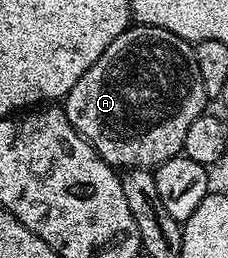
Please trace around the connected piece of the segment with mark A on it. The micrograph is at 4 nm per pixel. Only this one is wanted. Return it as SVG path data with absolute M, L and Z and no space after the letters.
M140 24L130 25L128 30L115 36L115 40L111 40L111 44L107 44L103 56L99 56L99 60L95 60L95 64L91 64L91 68L87 68L87 72L83 72L83 76L79 76L79 80L75 80L75 88L71 88L71 92L66 94L63 99L63 109L67 120L71 120L71 128L75 128L75 132L79 132L79 136L87 139L95 148L95 152L99 152L102 160L114 168L156 168L167 160L178 157L183 151L183 140L187 140L187 128L191 128L191 123L199 115L206 113L207 106L205 105L207 105L207 99L203 88L203 76L199 76L199 64L195 60L193 46L186 38L175 36L175 32L167 32L158 26Z

